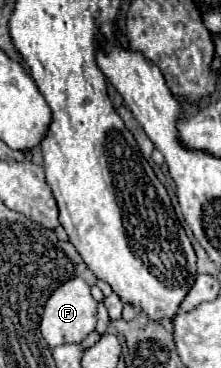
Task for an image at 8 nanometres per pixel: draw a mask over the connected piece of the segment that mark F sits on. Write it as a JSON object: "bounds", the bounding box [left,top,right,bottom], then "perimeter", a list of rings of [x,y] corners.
{"bounds":[40,277,96,349],"perimeter":[[[82,277],[70,279],[64,285],[60,285],[48,299],[40,321],[40,331],[48,347],[54,349],[56,345],[64,343],[80,343],[94,329],[96,329],[96,301],[90,295],[90,285]]]}

